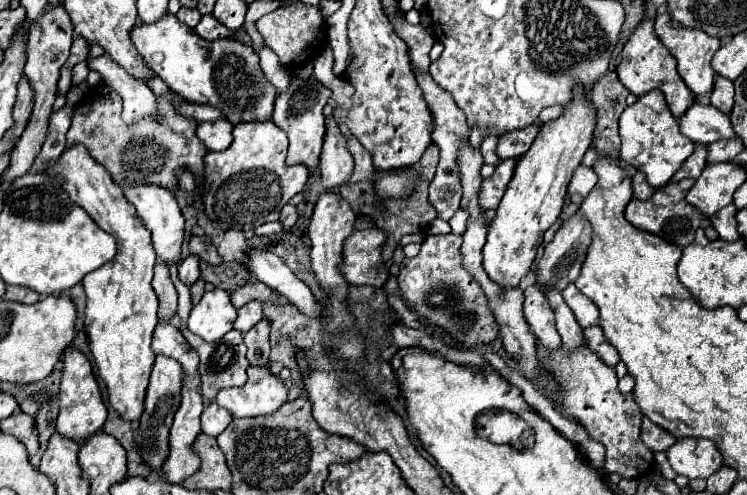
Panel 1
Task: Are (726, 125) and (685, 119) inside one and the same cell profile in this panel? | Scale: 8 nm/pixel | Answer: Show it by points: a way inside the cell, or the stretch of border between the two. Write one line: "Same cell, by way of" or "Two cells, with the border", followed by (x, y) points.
Same cell, by way of (723, 122)

